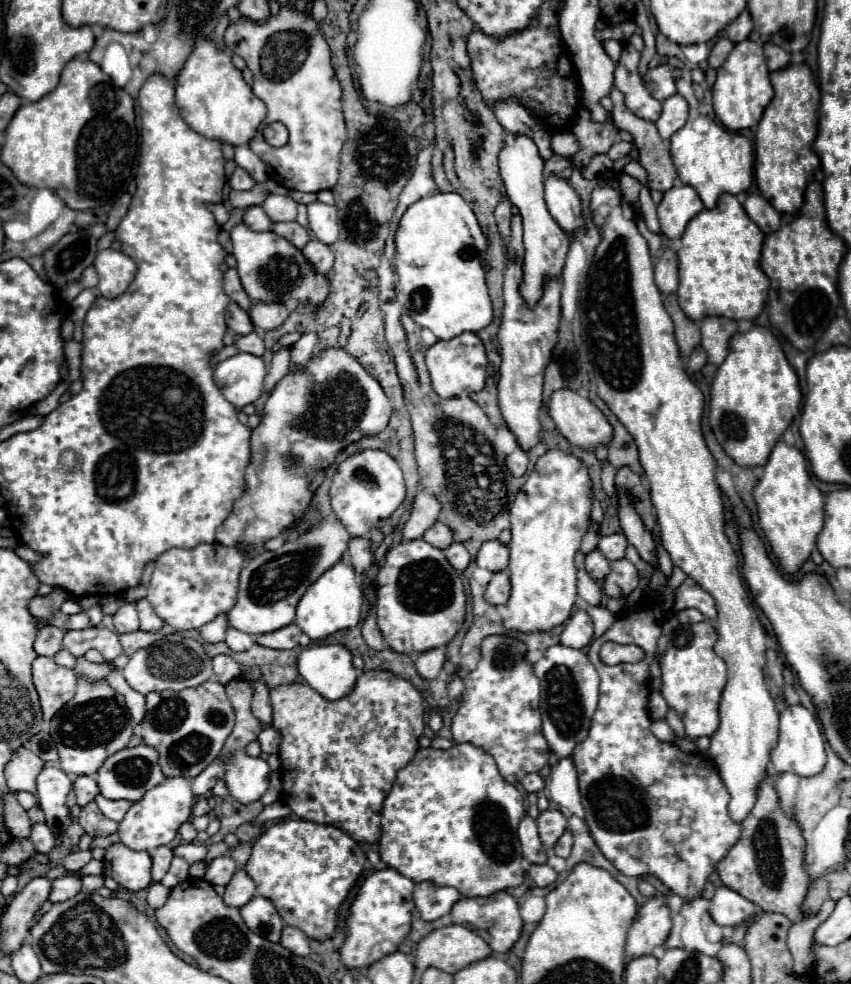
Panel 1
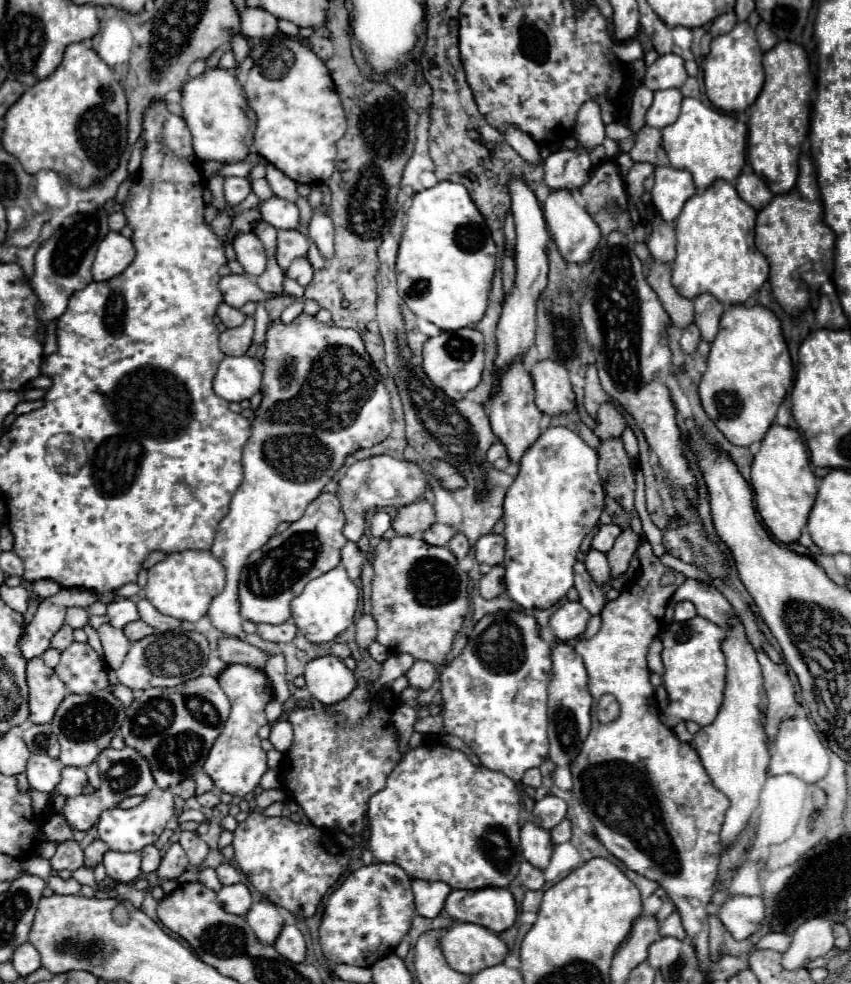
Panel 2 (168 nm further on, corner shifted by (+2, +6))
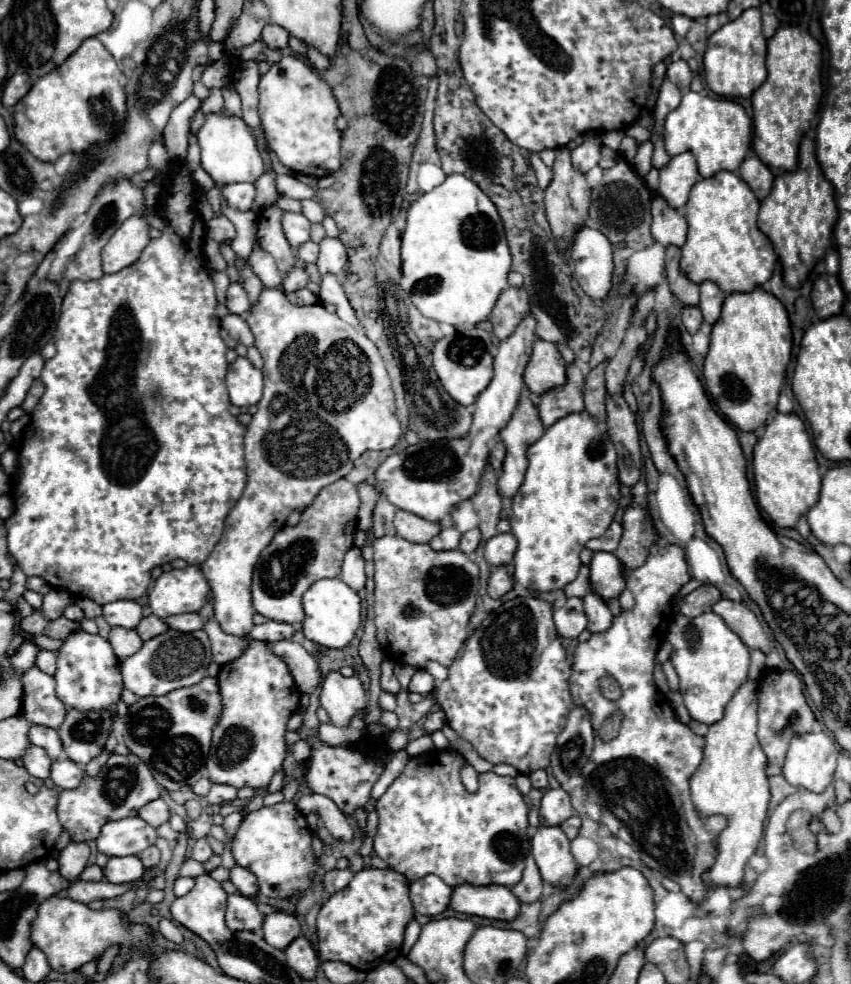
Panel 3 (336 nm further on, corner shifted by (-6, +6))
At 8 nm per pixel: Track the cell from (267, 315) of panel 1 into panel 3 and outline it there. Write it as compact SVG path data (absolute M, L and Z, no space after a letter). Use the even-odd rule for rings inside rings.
M277 204L259 210L257 244L275 258L281 272L289 272L295 264L295 252L291 250L291 246L283 234L281 218L283 218L283 210Z

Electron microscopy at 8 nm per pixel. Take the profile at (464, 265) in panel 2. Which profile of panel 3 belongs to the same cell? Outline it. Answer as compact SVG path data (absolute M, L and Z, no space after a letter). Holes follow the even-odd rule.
M451 174L433 190L421 194L407 208L407 226L401 244L403 278L401 288L407 292L417 310L437 322L445 324L479 324L489 320L491 310L503 290L509 288L507 274L511 270L511 252L507 246L501 216L495 204L481 188L463 174Z

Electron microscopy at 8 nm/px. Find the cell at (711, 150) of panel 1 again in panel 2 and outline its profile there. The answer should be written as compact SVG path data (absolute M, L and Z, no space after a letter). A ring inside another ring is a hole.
M685 98L677 122L663 128L663 150L673 168L683 168L693 174L697 188L707 188L711 180L735 180L745 166L747 126L715 108L705 106L697 98Z

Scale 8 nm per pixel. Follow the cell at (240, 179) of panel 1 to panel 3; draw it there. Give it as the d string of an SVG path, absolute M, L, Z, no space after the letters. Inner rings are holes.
M229 184L221 190L221 196L229 208L235 210L251 210L253 198L255 198L255 186L253 184Z

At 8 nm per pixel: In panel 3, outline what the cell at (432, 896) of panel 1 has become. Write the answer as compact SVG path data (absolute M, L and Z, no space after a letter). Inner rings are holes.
M429 874L421 880L415 880L409 884L409 894L411 902L417 914L427 914L427 916L437 916L449 906L453 888L447 886L439 876Z

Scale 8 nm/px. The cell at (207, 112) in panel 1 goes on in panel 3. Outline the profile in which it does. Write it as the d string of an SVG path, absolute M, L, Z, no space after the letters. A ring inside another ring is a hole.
M207 114L205 124L197 132L197 142L201 146L201 168L213 178L215 186L227 186L235 182L257 182L265 172L263 158L259 156L253 134L241 118L225 118L219 114Z

